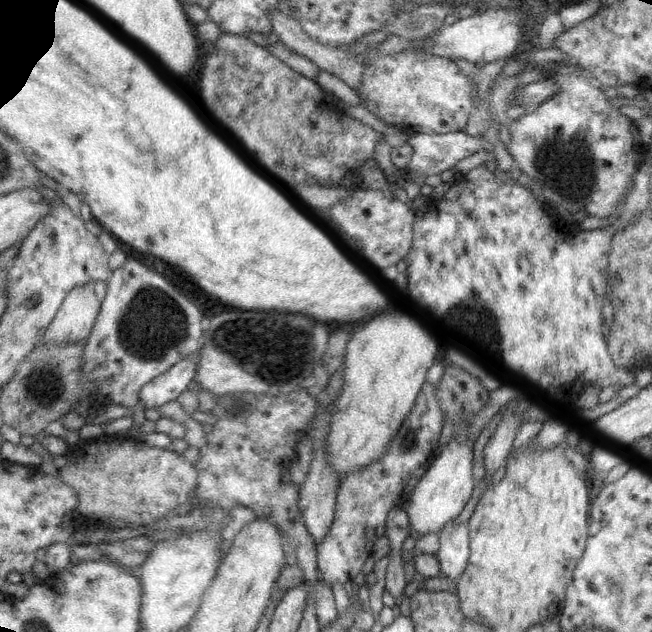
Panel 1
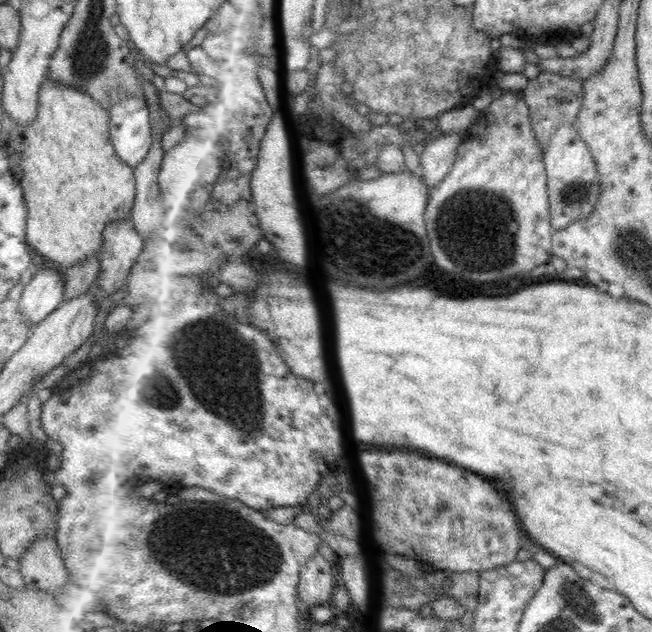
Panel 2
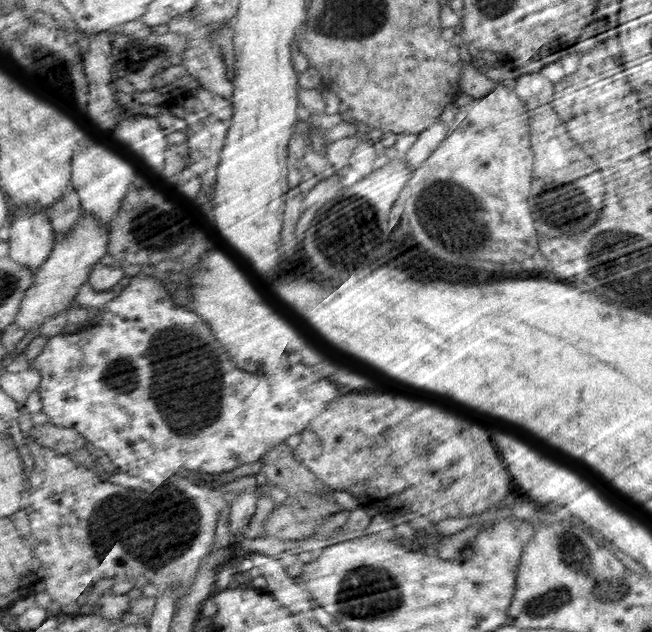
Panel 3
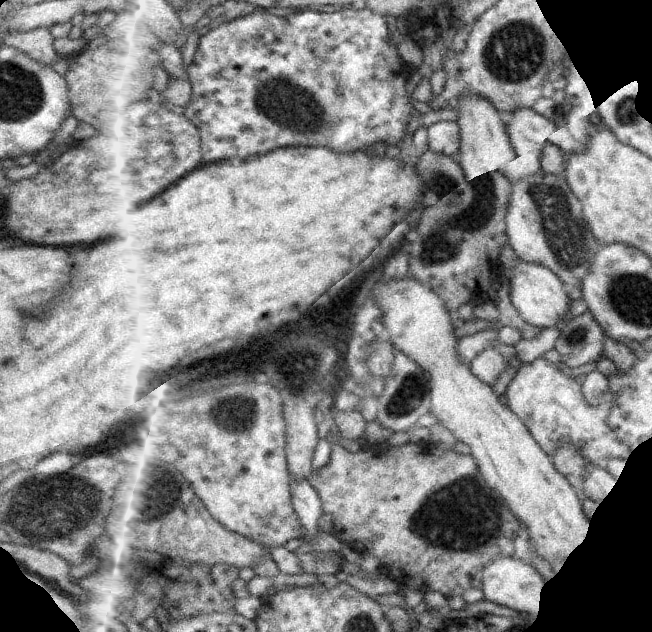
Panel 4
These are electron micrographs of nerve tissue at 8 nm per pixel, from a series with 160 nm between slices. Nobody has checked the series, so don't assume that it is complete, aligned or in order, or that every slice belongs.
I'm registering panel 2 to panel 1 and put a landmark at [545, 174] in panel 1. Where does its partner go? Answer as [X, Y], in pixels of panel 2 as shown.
[226, 522]

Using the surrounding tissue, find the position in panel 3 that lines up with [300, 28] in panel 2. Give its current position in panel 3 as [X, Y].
[300, 34]

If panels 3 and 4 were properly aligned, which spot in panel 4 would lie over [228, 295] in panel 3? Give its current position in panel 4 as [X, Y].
[336, 193]

